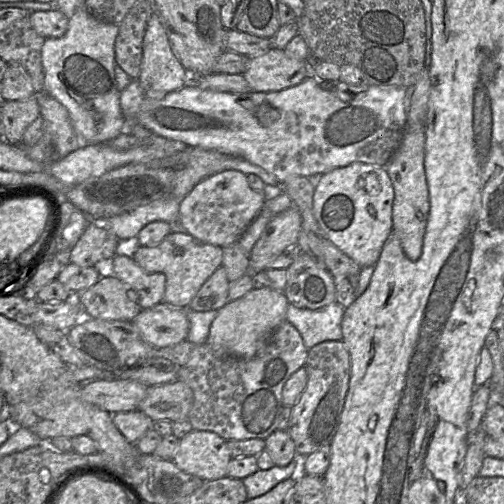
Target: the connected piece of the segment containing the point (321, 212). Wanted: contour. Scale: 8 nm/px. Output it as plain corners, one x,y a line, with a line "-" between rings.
355,162
314,180
313,213
324,237
361,268
375,266
393,232
394,188
386,169

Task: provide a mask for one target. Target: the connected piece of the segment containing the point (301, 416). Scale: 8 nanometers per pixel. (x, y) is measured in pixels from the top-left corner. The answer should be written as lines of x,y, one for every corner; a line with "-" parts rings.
324,341
309,349
304,367
308,375
307,385
299,402
292,407
287,429
295,444
296,455
298,456
308,456
322,447
330,445
337,431
349,388
351,374
350,355
343,341

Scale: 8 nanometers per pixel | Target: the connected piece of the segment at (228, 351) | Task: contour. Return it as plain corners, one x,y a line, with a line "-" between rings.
270,288
252,289
243,297
229,301
218,310
206,343
218,357
251,359
257,355
271,334
286,321
288,305
284,292

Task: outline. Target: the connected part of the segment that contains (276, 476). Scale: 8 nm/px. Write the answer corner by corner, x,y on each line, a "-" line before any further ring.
295,458
287,466
274,466
268,470
258,470
254,474
242,479
247,491
247,498
253,499
259,497
271,489
278,483
291,478
297,467

